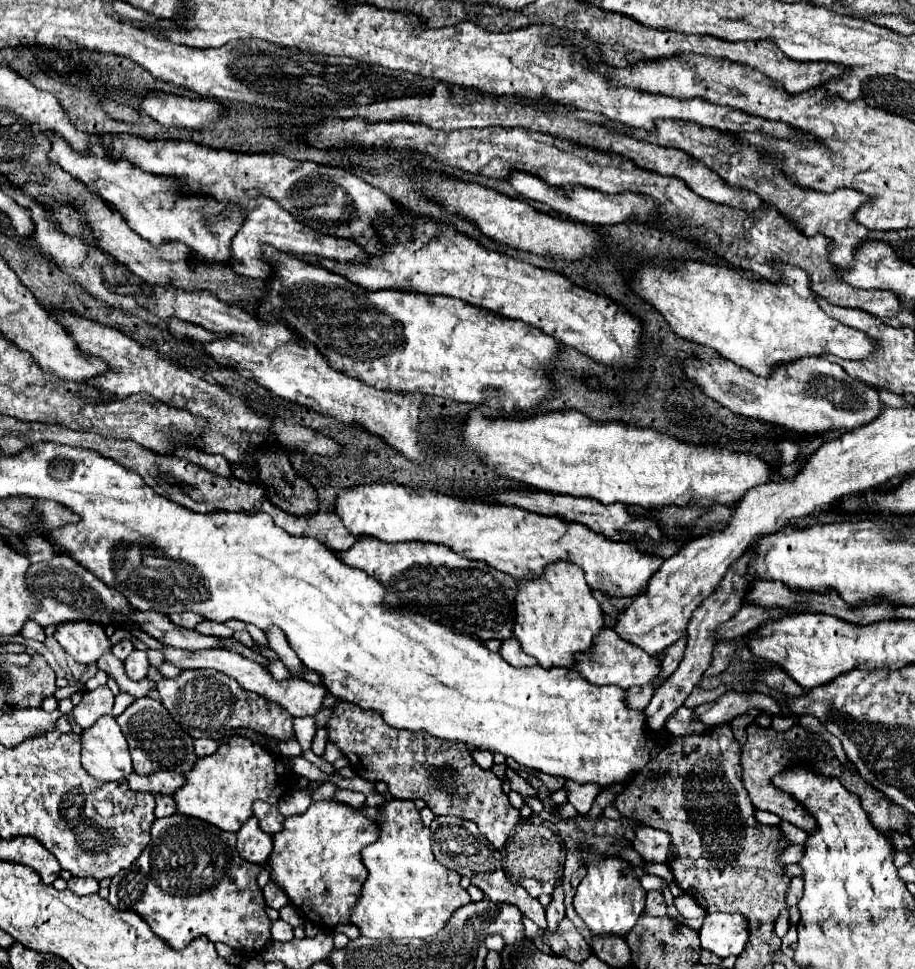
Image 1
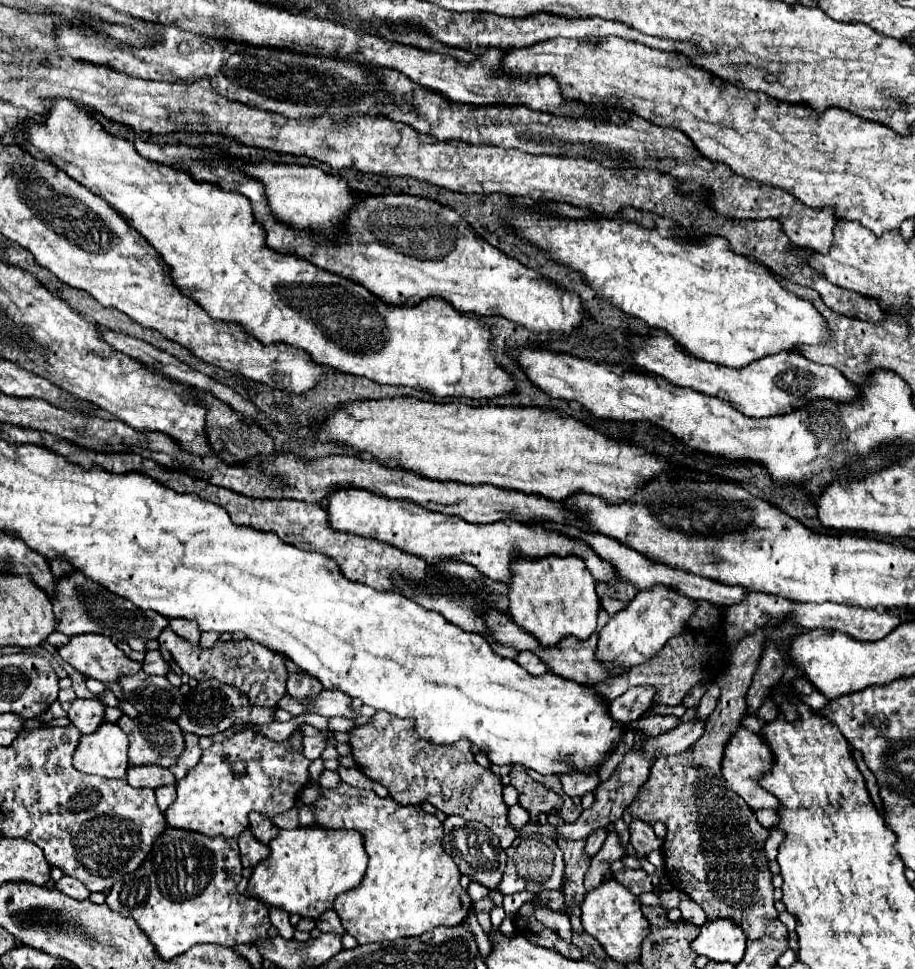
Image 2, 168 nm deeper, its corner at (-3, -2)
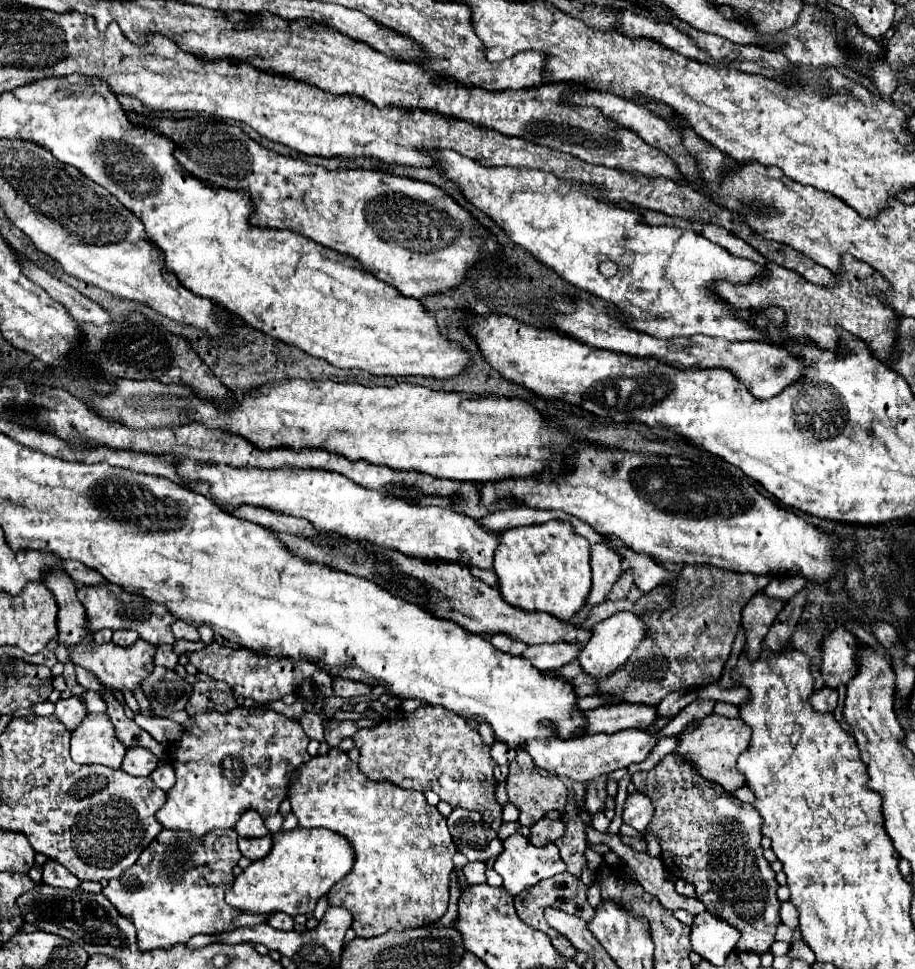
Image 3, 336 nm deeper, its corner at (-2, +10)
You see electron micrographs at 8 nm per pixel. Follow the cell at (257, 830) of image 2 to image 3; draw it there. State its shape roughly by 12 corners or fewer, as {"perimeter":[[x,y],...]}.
{"perimeter":[[247,810],[235,824],[241,838],[269,834],[263,818]]}

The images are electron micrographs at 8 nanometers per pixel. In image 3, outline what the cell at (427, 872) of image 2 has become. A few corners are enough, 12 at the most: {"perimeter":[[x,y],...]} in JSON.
{"perimeter":[[331,748],[287,792],[349,840],[357,938],[447,912],[457,846],[423,792]]}

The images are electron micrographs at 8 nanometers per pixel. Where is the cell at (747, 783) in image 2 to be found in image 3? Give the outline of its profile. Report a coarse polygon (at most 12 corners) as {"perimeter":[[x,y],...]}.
{"perimeter":[[711,714],[689,722],[673,754],[733,792],[751,730]]}

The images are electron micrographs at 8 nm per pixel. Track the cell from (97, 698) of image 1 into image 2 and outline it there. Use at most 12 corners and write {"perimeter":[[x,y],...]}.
{"perimeter":[[98,698],[74,700],[68,718],[82,734],[104,722]]}

